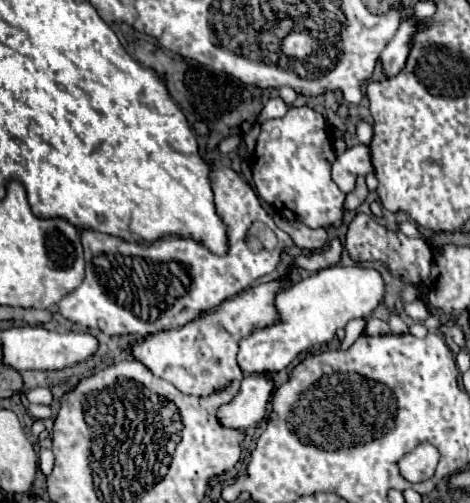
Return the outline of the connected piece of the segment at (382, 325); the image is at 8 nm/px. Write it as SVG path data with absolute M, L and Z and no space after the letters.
M370 316L370 318L366 320L364 334L366 334L366 336L386 336L386 334L392 334L392 332L390 332L388 322L384 322L384 320L376 318L376 316Z

